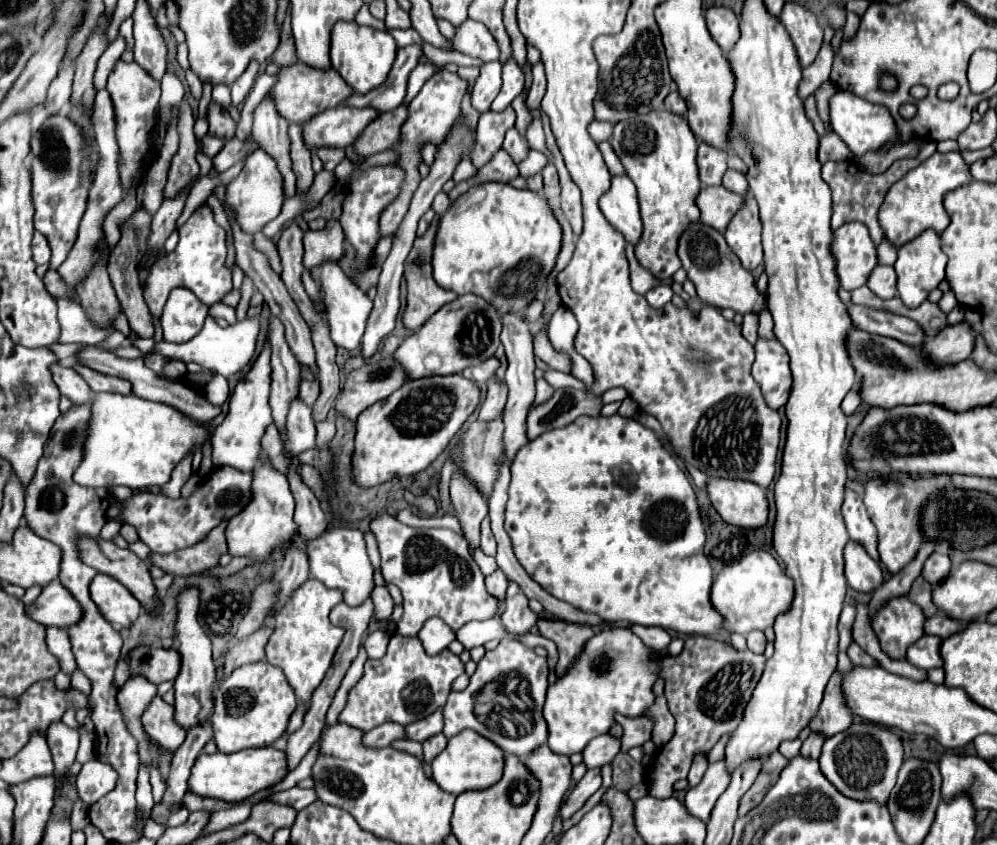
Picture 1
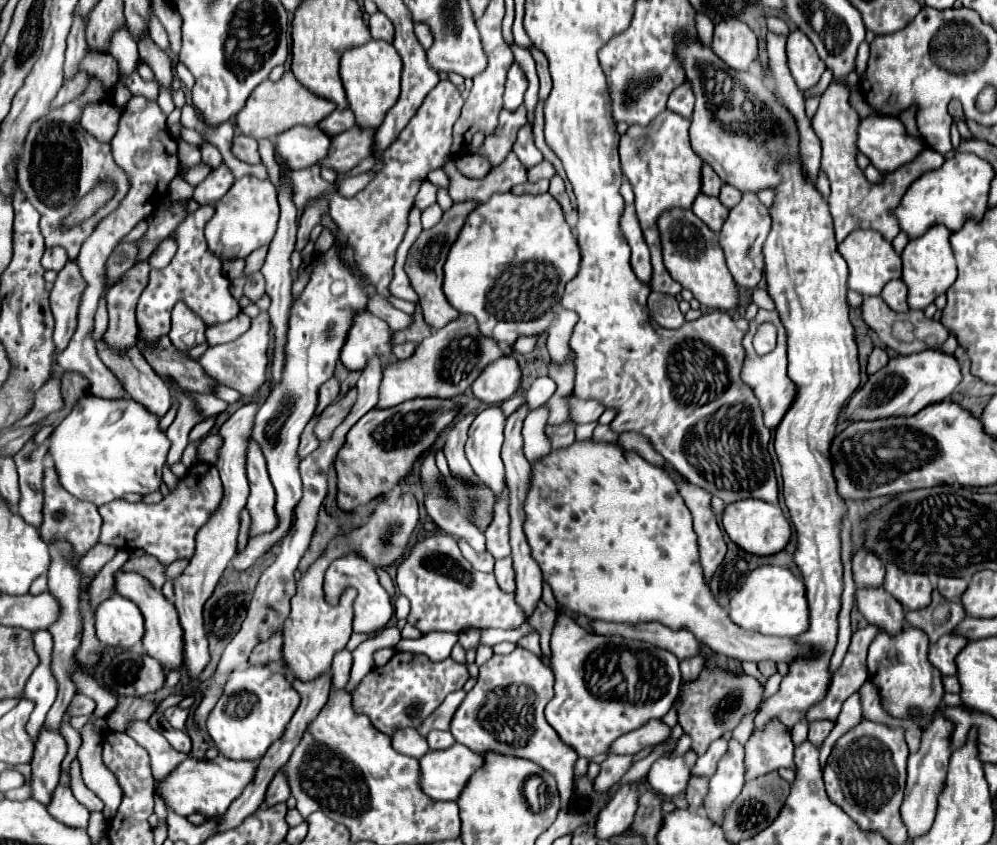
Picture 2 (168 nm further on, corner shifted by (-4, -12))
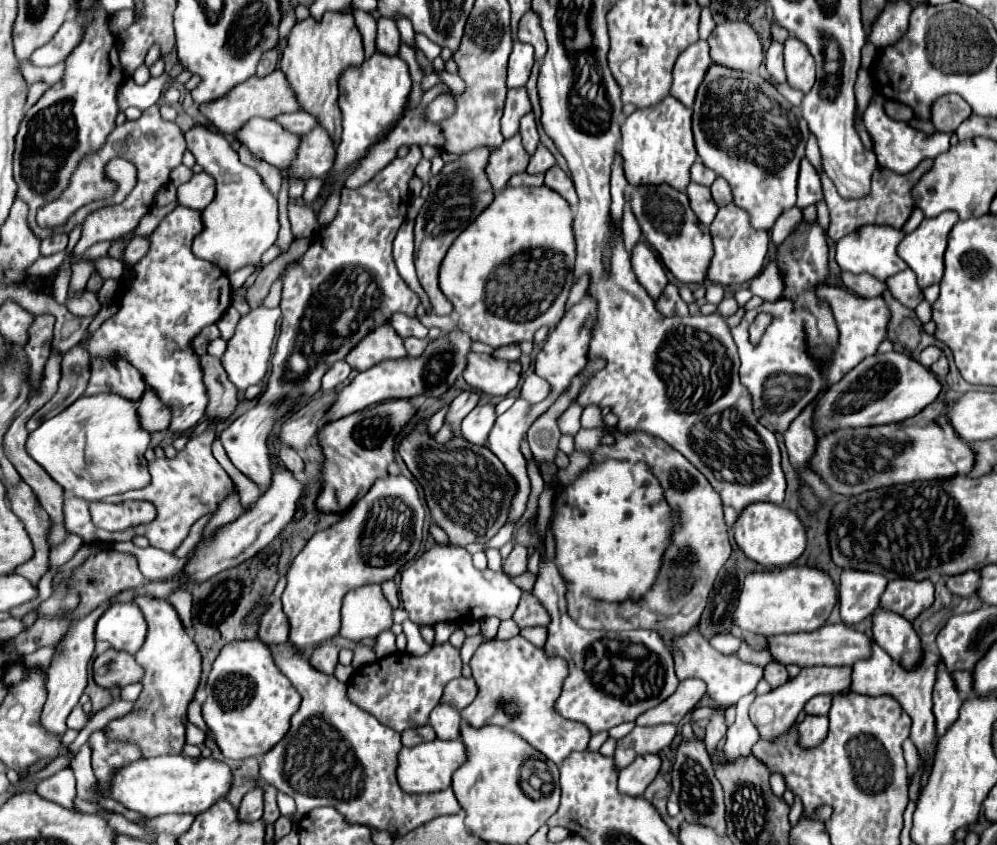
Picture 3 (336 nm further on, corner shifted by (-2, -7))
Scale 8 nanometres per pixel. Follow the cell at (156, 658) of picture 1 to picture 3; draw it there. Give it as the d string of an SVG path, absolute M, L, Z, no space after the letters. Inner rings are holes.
M107 649L99 653L93 661L93 679L105 689L125 687L141 679L141 669L135 663L135 657L127 651Z

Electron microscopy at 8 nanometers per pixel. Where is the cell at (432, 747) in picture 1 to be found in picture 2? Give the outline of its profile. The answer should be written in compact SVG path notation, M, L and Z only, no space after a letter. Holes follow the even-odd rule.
M429 732L427 742L429 742L431 750L447 750L449 746L455 744L451 732Z

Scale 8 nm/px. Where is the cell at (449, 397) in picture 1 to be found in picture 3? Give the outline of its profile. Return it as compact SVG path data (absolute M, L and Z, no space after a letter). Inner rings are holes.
M391 399L379 405L369 405L339 421L325 423L317 433L325 457L321 469L323 489L315 499L317 509L323 513L343 513L371 489L375 479L387 475L387 467L393 463L393 441L413 415L415 409L407 399Z

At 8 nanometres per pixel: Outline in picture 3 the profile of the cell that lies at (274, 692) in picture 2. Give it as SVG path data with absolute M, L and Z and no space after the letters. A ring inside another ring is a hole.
M239 639L223 645L207 677L203 719L215 735L225 757L247 759L265 755L289 731L291 715L299 709L301 695L275 667L269 647L261 639Z

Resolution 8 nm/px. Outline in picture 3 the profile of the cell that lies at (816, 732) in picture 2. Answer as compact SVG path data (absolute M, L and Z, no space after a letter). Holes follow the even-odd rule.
M815 695L805 705L807 715L827 715L829 709L831 709L831 695Z

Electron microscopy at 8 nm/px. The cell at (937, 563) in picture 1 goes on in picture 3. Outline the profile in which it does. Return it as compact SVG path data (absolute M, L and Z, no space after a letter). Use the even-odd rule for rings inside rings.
M967 571L963 575L953 575L947 577L947 587L951 593L959 597L971 597L977 593L981 581L979 581L979 571Z

